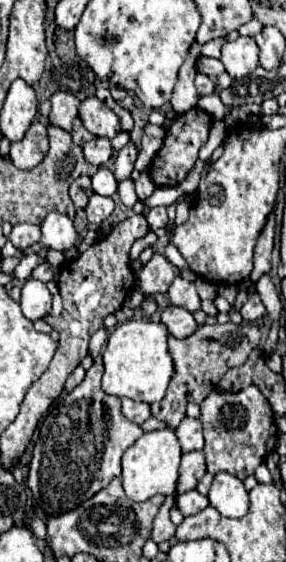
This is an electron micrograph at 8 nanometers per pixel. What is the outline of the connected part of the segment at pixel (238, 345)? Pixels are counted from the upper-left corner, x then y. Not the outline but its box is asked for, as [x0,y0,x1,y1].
[152,321,260,429]

